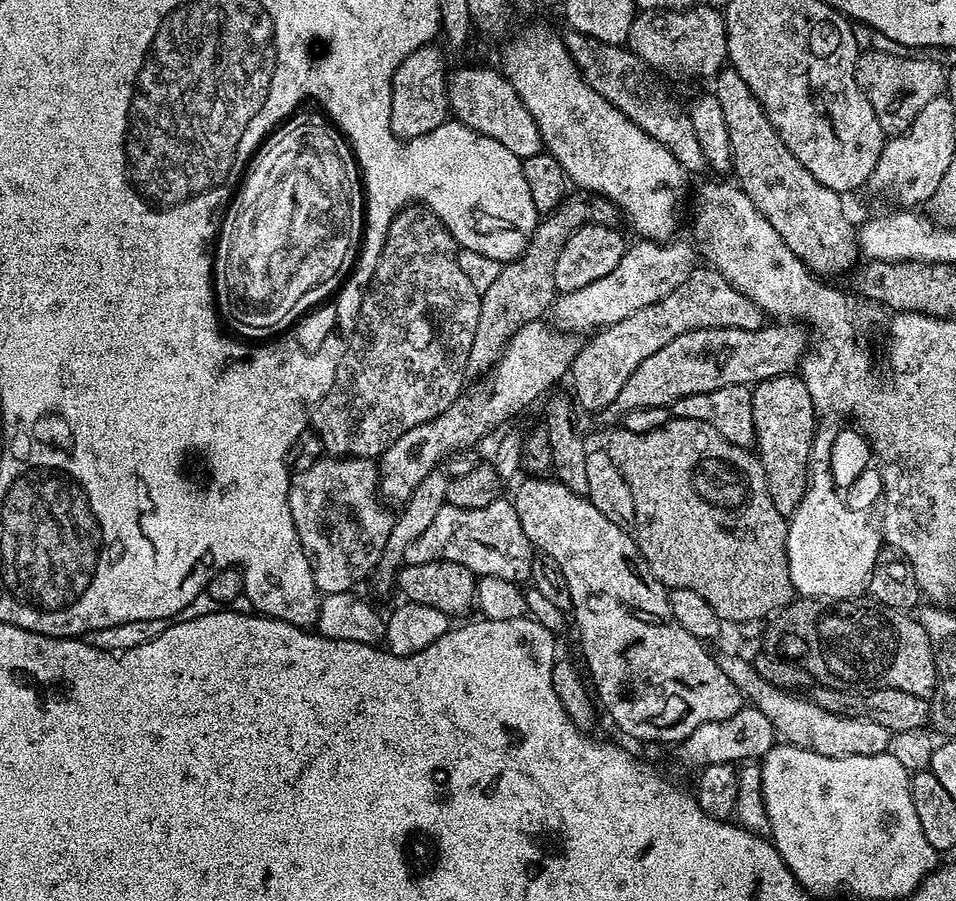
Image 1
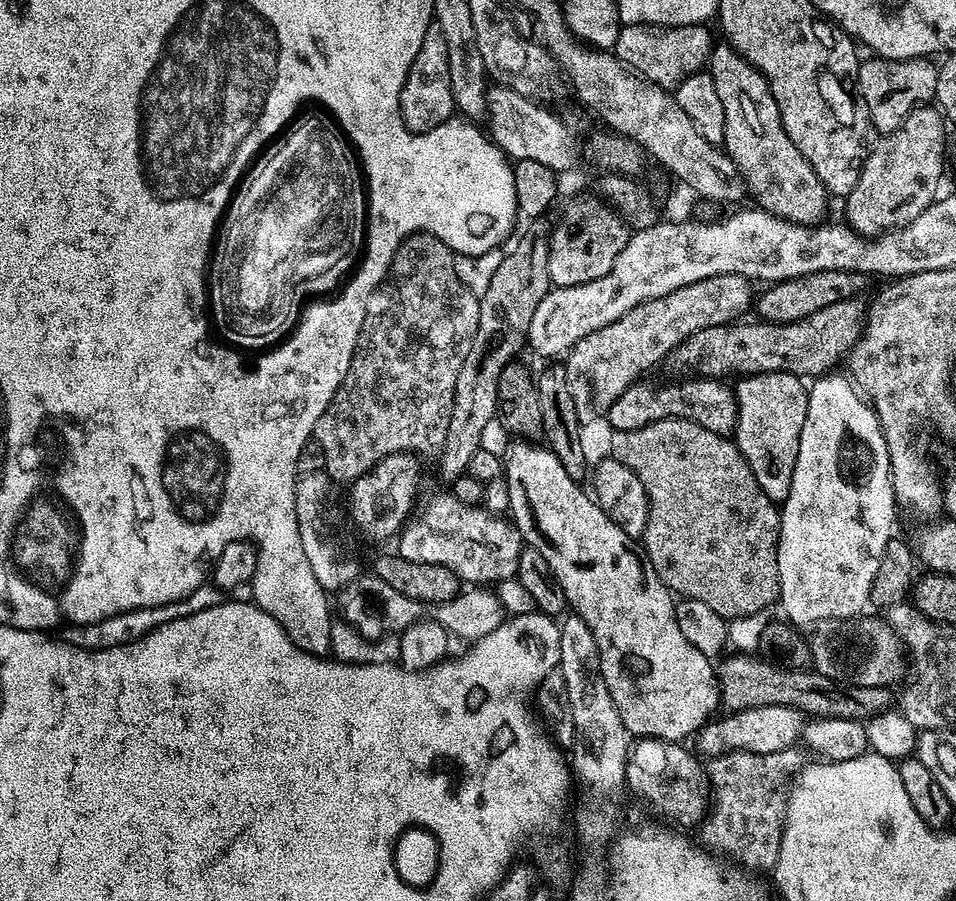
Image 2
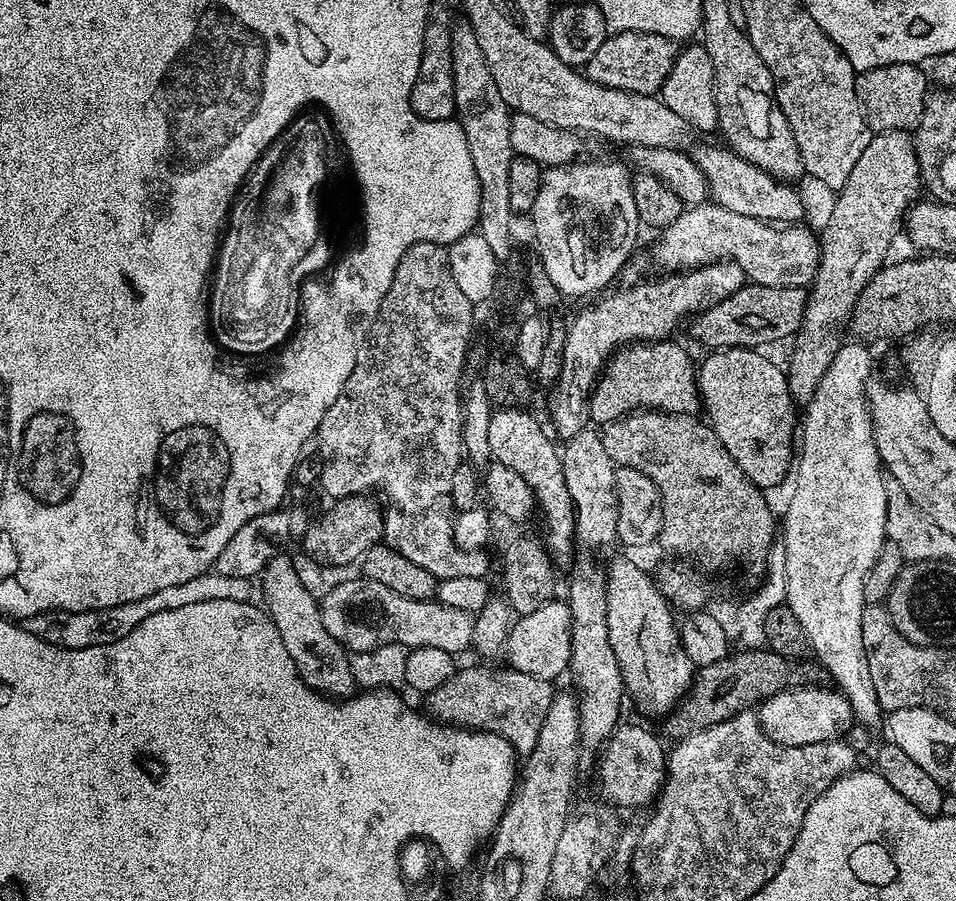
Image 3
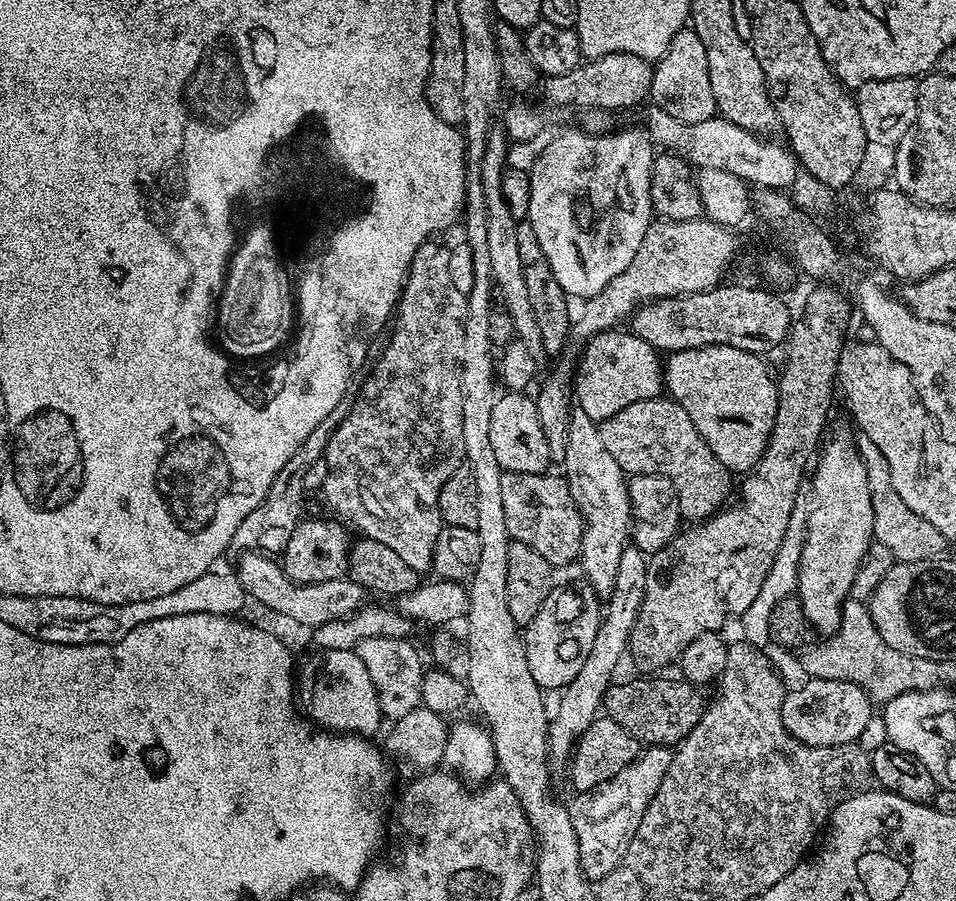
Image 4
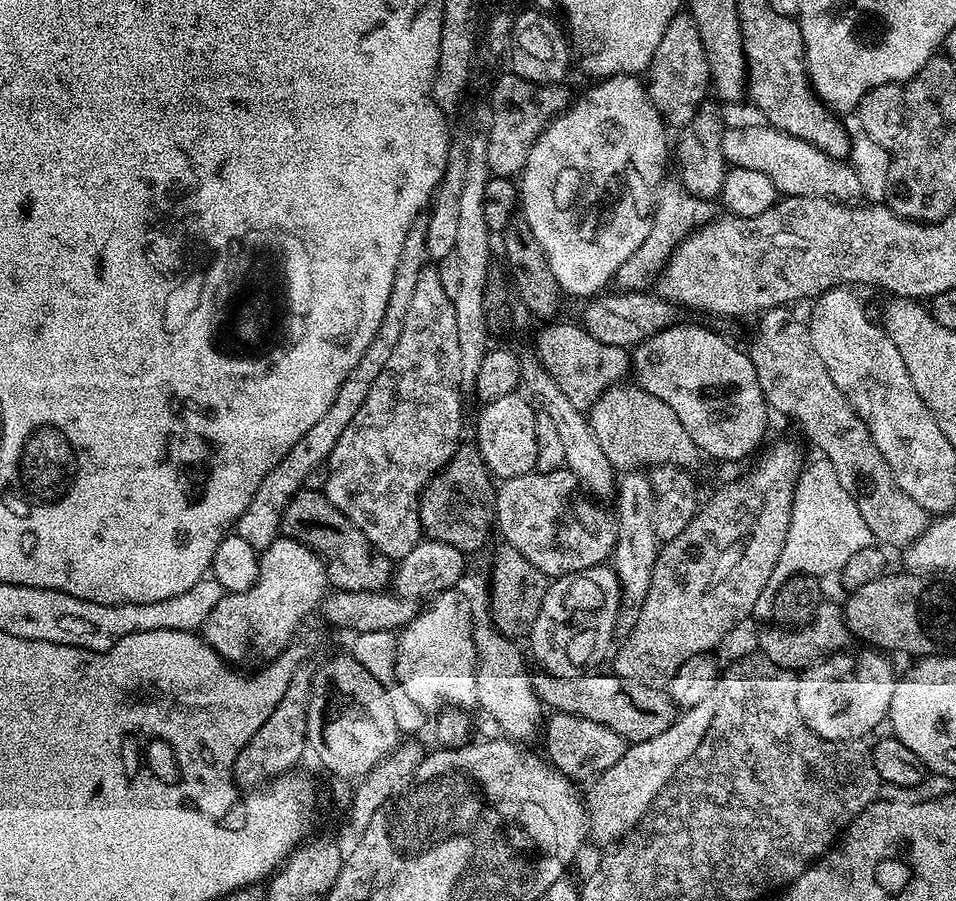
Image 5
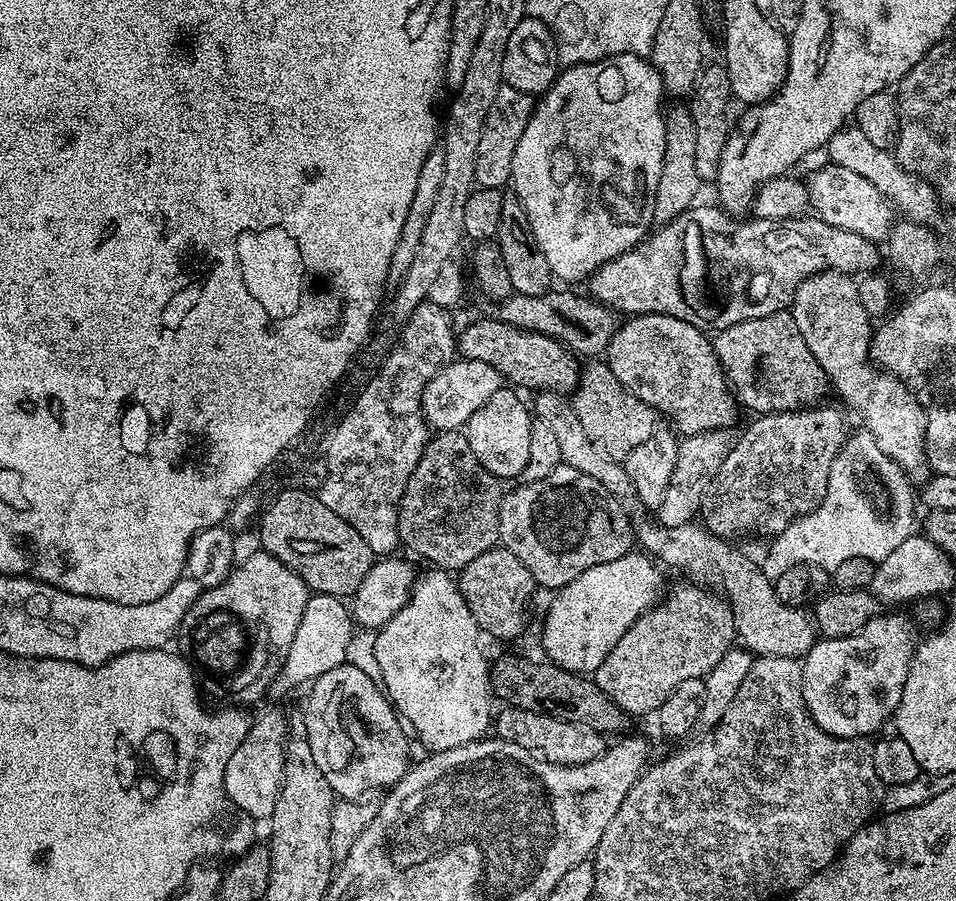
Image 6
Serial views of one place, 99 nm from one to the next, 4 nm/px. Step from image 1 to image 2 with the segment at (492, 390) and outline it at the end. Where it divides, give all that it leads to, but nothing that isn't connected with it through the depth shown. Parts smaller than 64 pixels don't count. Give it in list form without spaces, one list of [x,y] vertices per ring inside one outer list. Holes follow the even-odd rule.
[[[395,452],[382,458],[365,476],[351,481],[349,492],[346,492],[346,512],[350,517],[350,524],[357,528],[364,536],[372,540],[388,540],[397,535],[408,523],[413,515],[412,499],[416,496],[416,483],[420,480],[420,468],[416,465],[417,457],[407,452]]]

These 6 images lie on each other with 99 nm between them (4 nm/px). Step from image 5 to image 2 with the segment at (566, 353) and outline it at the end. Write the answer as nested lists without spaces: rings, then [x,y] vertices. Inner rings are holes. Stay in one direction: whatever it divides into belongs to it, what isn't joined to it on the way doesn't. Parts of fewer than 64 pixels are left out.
[[[640,378],[629,385],[606,413],[612,432],[638,430],[659,420],[689,420],[714,430],[714,434],[731,437],[736,431],[736,402],[731,387],[724,386],[720,378],[676,378],[673,384],[655,384],[648,378]]]

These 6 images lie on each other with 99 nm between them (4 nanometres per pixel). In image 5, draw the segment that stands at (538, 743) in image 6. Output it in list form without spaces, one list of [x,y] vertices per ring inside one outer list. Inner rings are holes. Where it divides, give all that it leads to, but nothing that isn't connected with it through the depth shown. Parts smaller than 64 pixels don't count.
[[[552,712],[542,728],[544,736],[544,752],[548,764],[567,776],[573,782],[591,781],[602,775],[618,758],[622,758],[626,742],[614,730],[602,726],[598,722],[590,722],[590,718],[578,718],[574,714]]]

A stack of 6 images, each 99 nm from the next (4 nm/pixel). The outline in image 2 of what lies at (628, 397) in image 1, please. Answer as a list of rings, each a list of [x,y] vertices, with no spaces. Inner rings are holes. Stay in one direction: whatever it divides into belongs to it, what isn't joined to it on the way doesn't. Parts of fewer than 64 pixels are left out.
[[[860,298],[834,302],[830,306],[822,306],[814,314],[802,318],[798,322],[789,324],[770,324],[767,322],[755,322],[756,324],[744,324],[745,322],[733,322],[710,326],[706,330],[698,330],[698,334],[690,334],[678,347],[672,351],[670,364],[677,368],[677,373],[691,374],[696,378],[739,378],[753,376],[763,372],[789,372],[801,378],[815,378],[833,371],[832,366],[852,351],[858,342],[861,332],[864,331],[866,319],[866,304]]]

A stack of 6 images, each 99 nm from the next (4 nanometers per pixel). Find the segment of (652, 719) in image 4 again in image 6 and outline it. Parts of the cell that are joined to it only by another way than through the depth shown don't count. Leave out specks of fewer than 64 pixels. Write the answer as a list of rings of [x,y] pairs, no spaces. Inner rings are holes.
[[[504,656],[501,660],[492,660],[490,683],[495,699],[504,700],[500,702],[527,712],[544,712],[548,716],[578,722],[601,734],[624,734],[629,731],[628,713],[616,707],[595,682],[575,672],[568,672],[556,664],[540,660],[527,660],[524,656]]]

